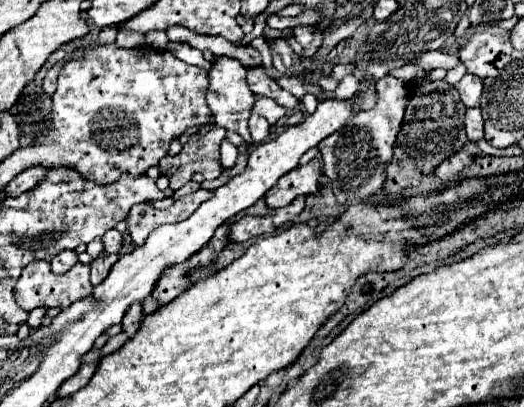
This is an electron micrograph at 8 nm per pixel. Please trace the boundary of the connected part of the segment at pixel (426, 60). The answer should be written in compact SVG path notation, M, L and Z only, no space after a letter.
M430 51L430 53L420 53L416 59L412 59L408 63L414 63L414 65L422 67L424 71L428 71L428 69L438 69L438 67L450 69L450 67L458 65L460 61L458 61L456 55L448 55L448 53L440 53L440 51Z

